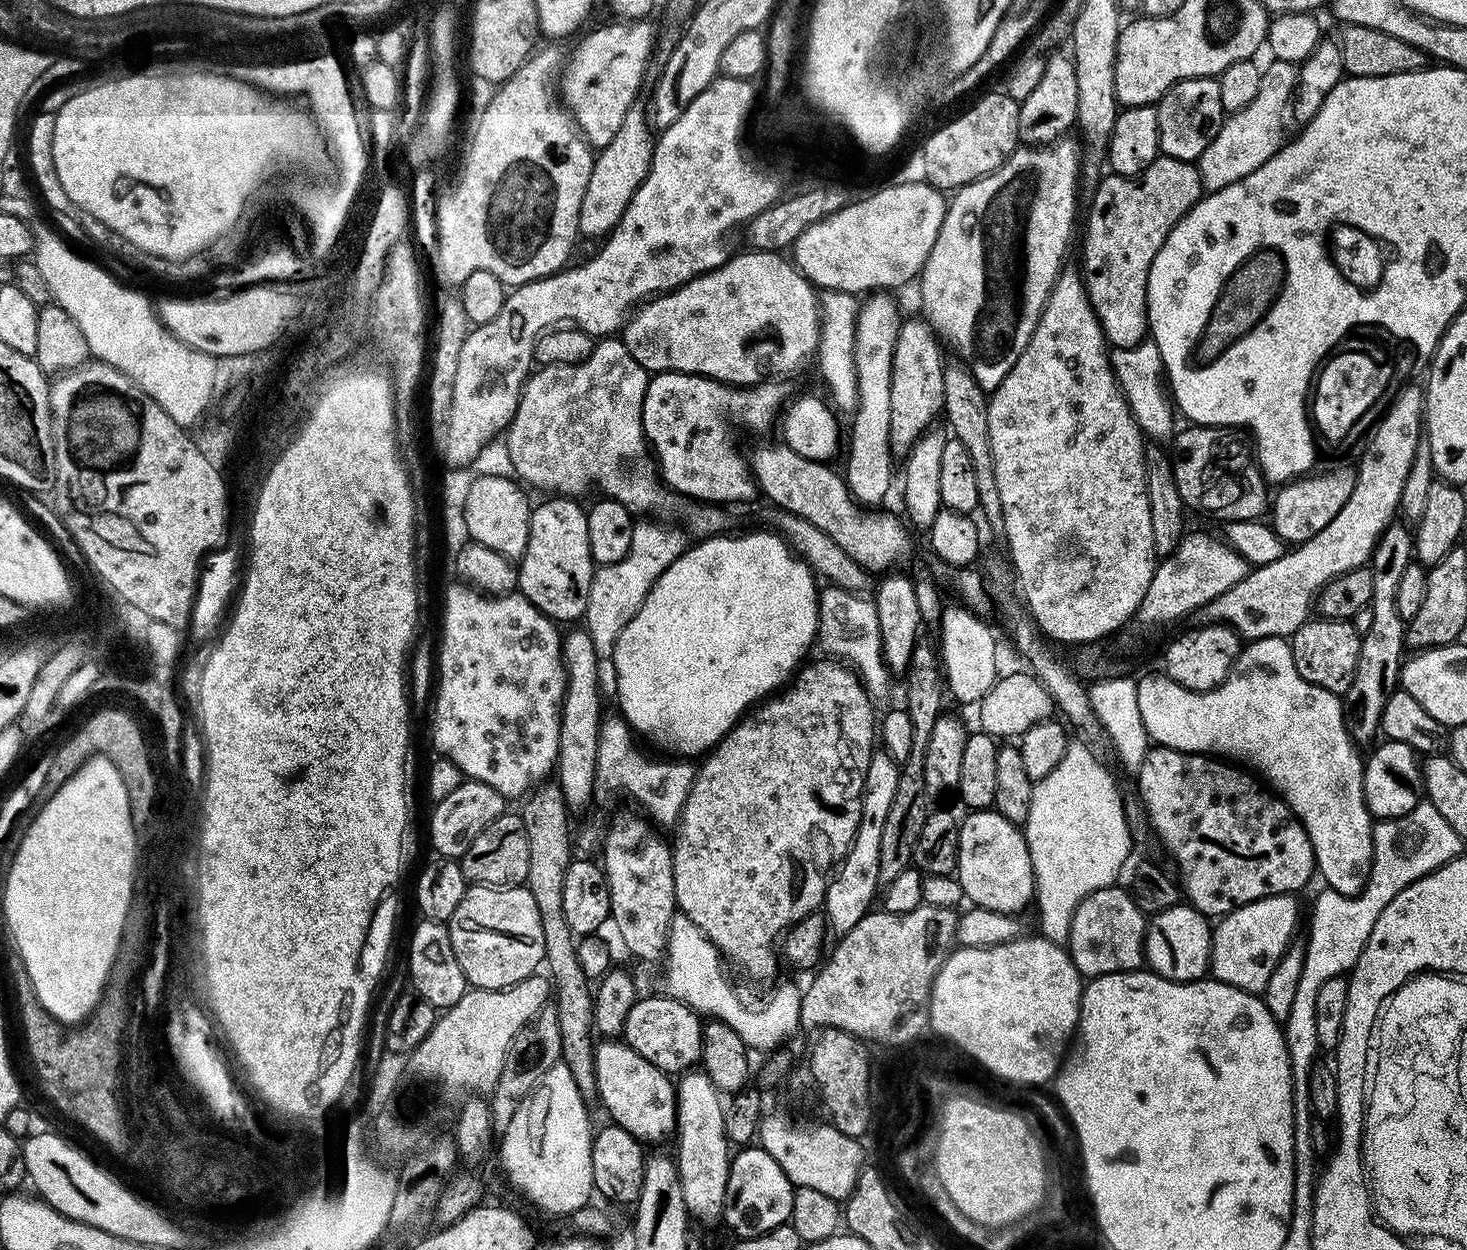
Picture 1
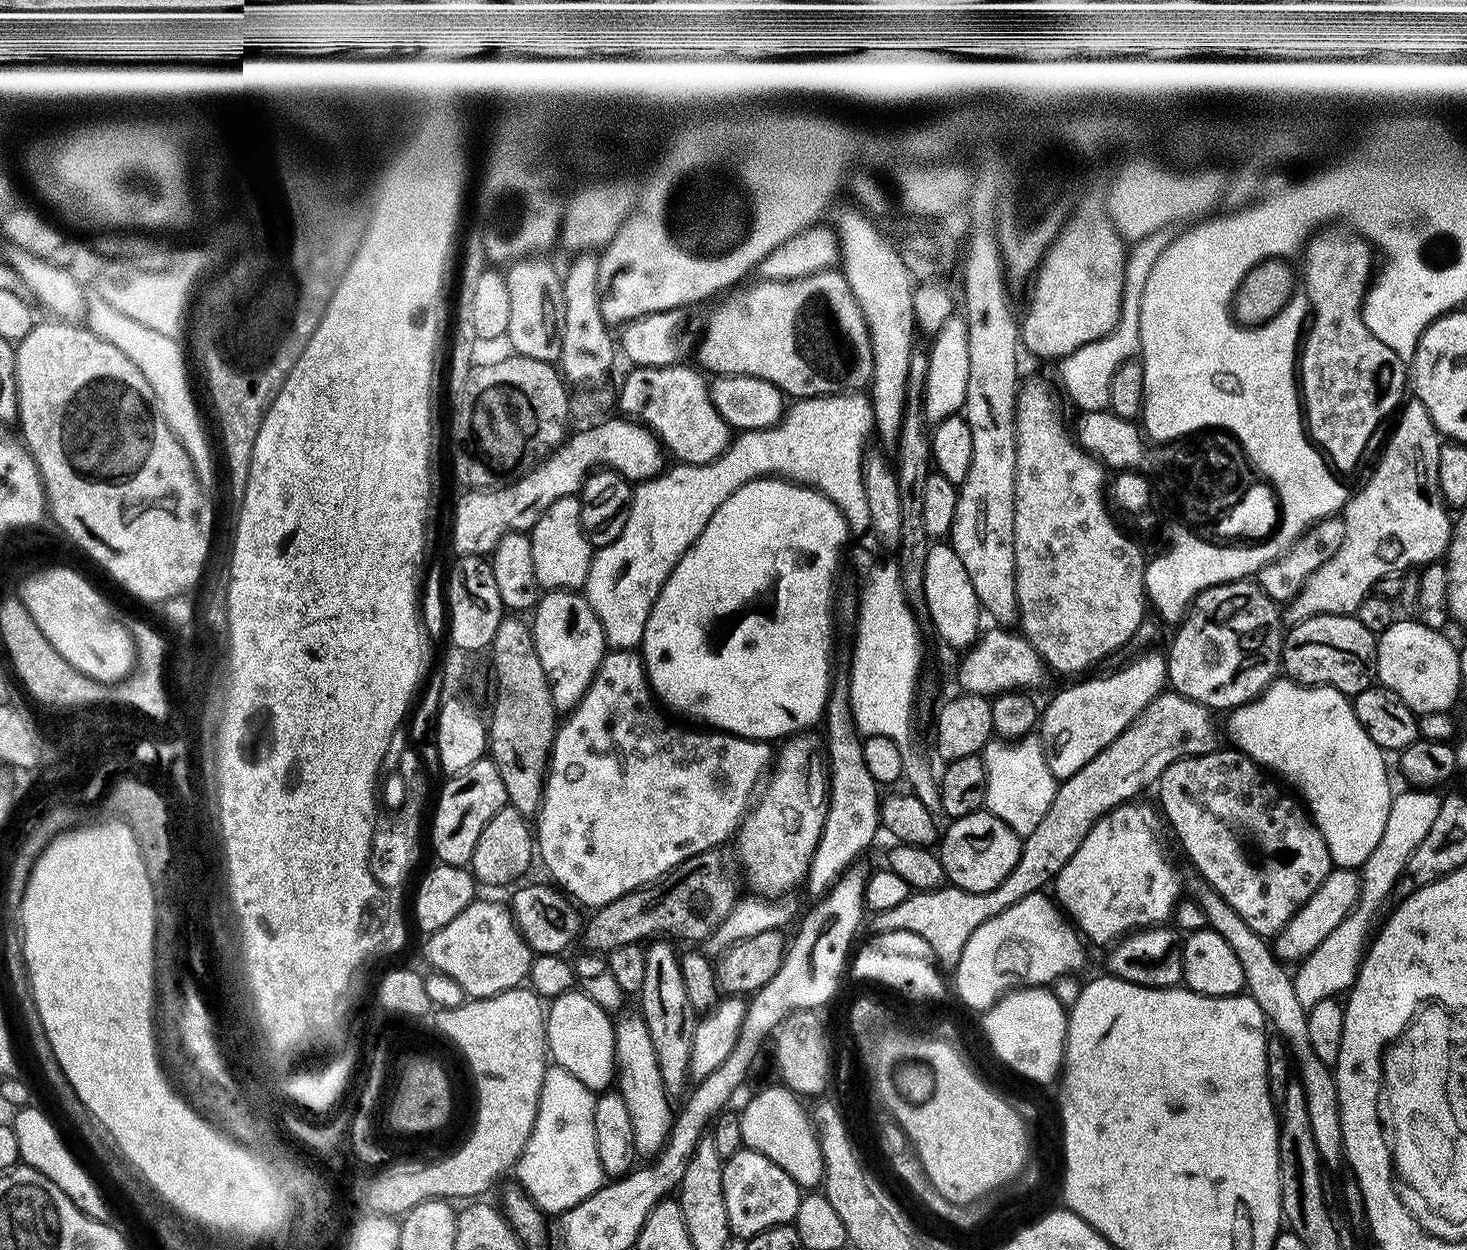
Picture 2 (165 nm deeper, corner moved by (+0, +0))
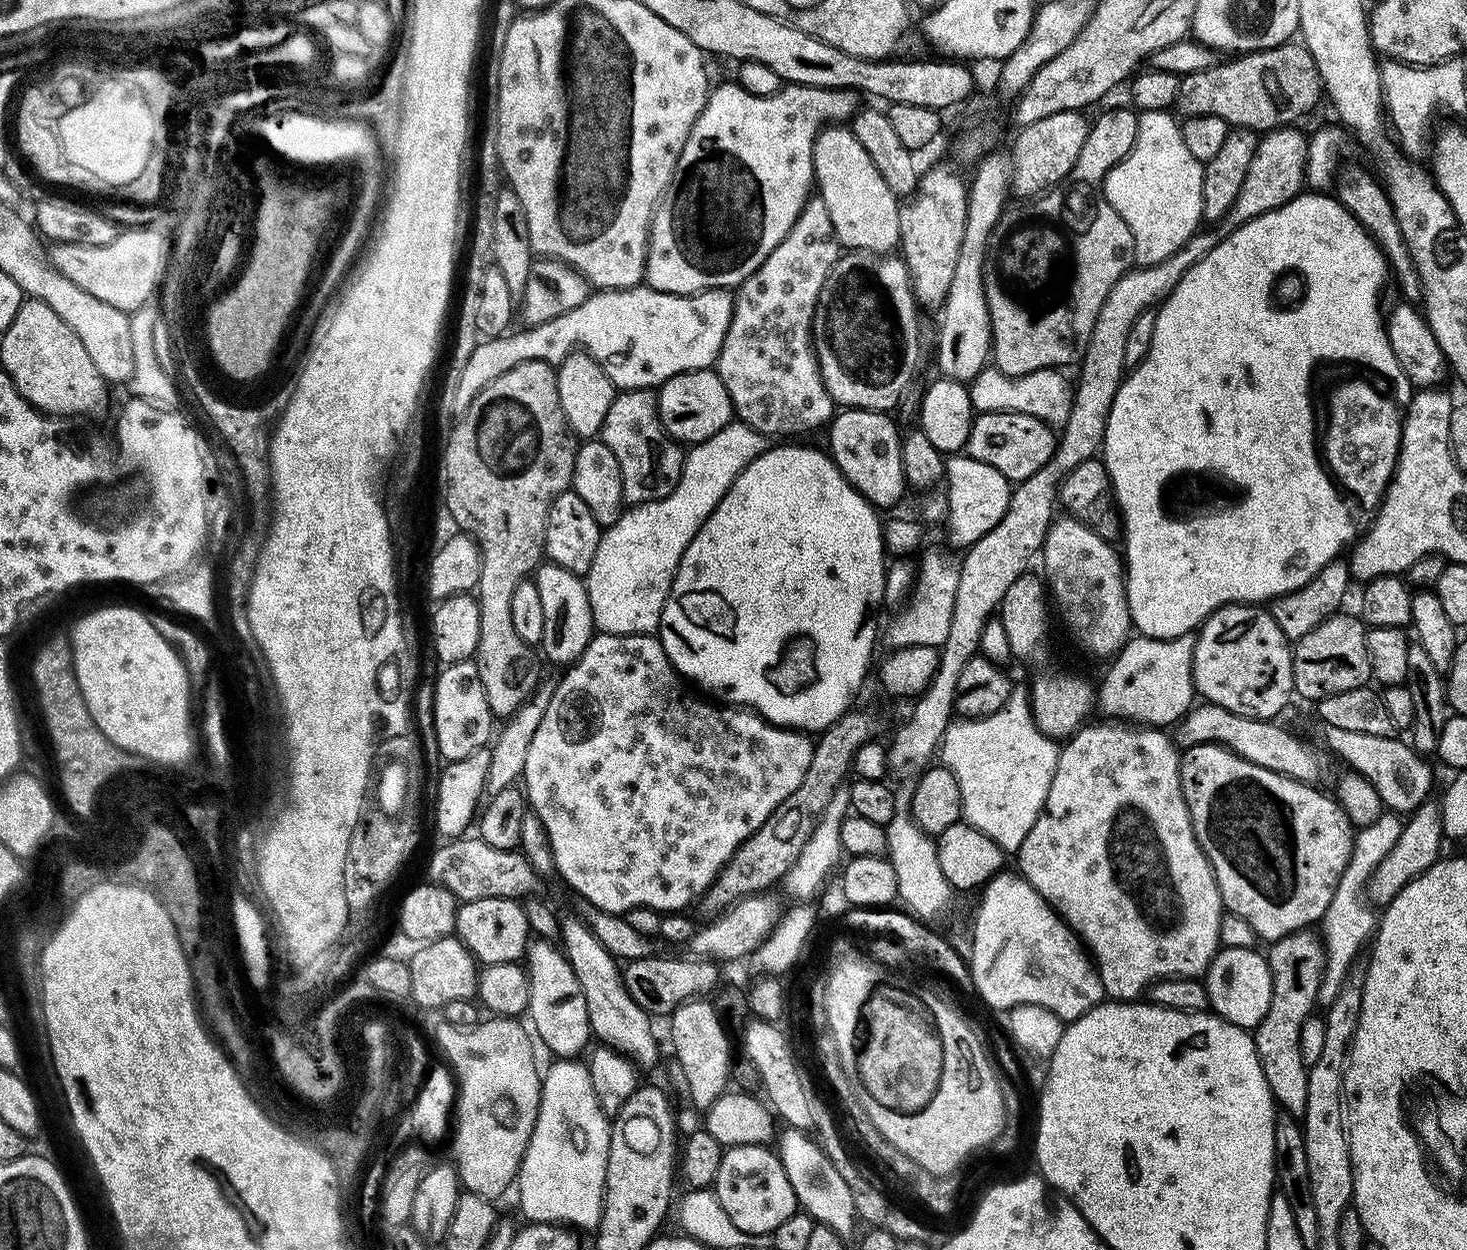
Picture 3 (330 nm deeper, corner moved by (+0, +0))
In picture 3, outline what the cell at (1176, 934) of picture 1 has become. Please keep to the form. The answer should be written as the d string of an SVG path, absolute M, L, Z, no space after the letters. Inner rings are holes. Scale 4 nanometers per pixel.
M1221 947L1204 973L1202 983L1211 1011L1239 1028L1255 1030L1262 1018L1266 1018L1266 1010L1270 1010L1272 975L1268 961L1252 948Z

